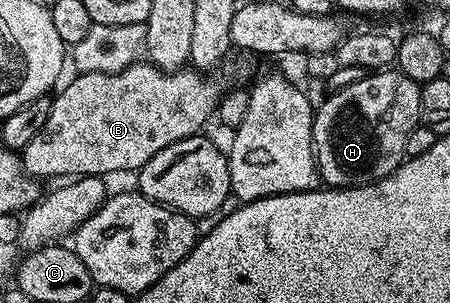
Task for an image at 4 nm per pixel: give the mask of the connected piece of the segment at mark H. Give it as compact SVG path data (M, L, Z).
M397 69L367 73L360 81L352 81L339 91L331 91L326 100L317 104L312 125L314 160L318 163L321 182L330 189L363 187L388 177L407 158L408 133L420 126L420 84L404 77Z

